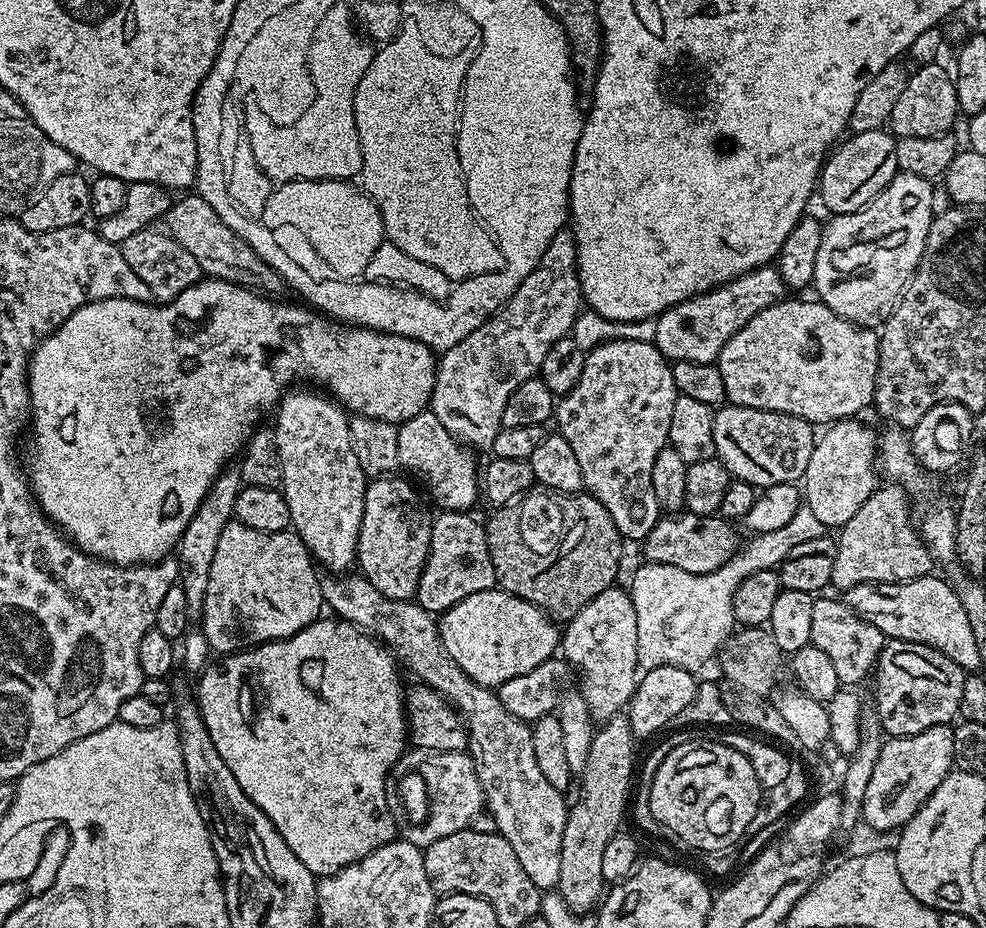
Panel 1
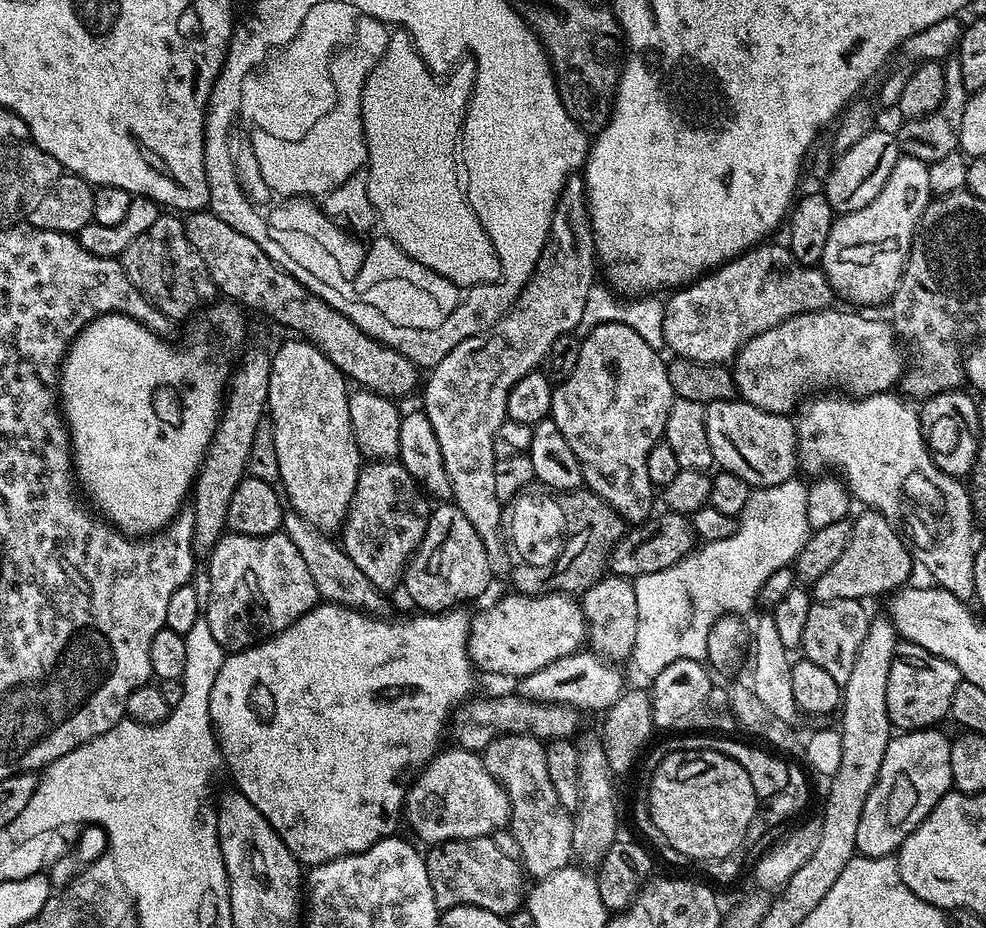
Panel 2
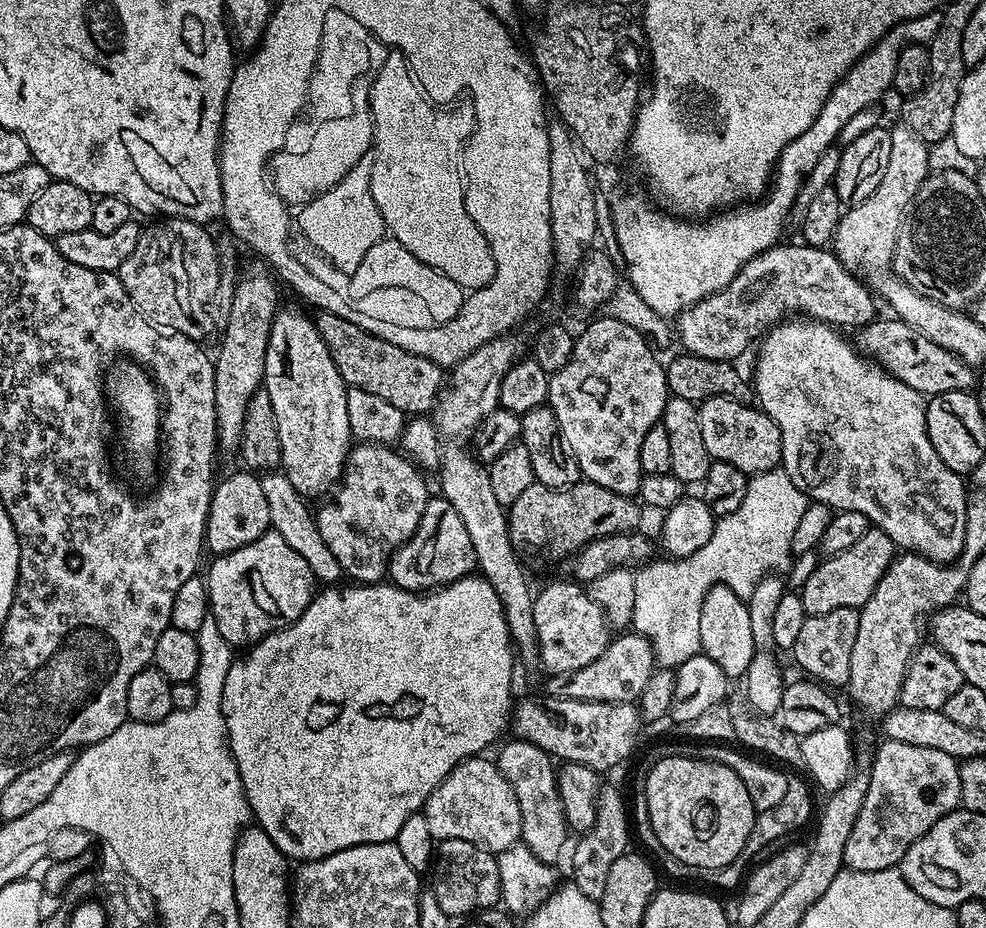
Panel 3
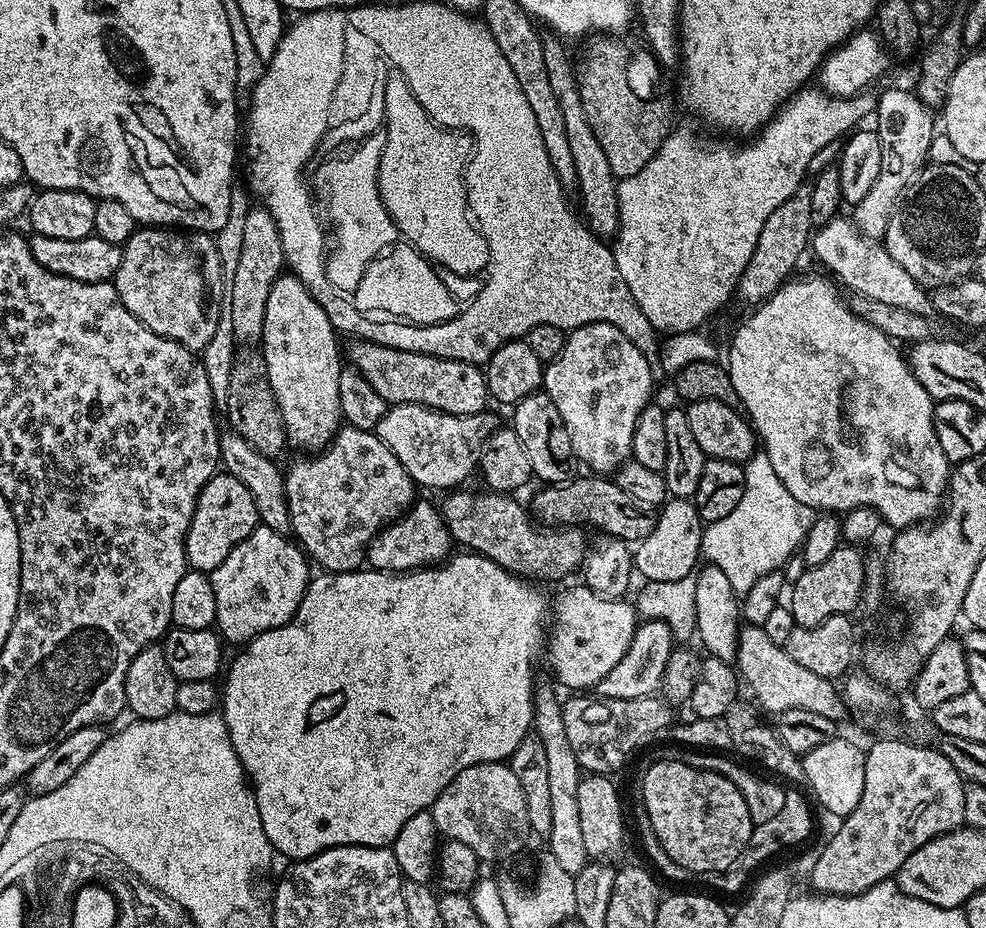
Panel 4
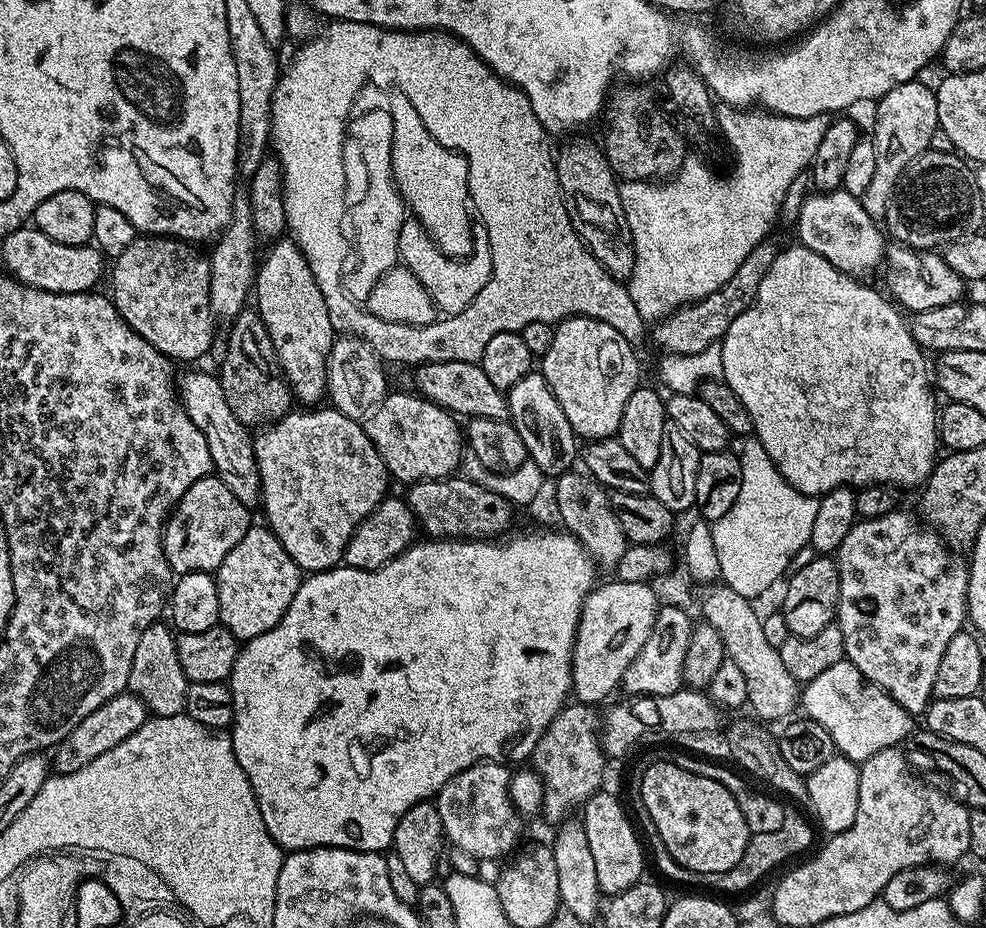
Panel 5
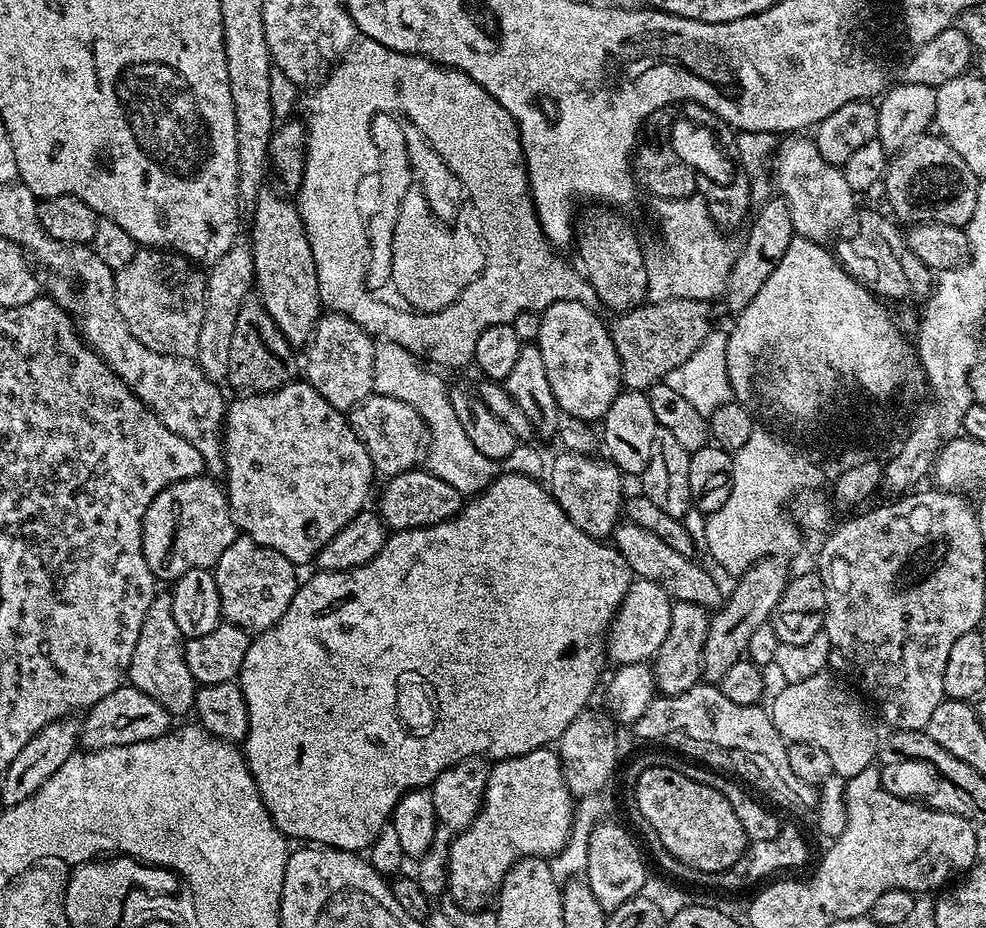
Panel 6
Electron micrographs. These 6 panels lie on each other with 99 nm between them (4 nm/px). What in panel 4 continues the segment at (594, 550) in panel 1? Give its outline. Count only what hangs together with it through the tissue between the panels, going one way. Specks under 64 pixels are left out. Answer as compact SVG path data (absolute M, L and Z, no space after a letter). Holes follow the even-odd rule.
M600 474L584 475L559 486L541 487L541 492L530 503L533 517L545 526L597 524L601 533L625 542L644 540L656 529L657 513L642 502L634 502L634 498L626 494L626 490L616 485L615 479L605 478Z

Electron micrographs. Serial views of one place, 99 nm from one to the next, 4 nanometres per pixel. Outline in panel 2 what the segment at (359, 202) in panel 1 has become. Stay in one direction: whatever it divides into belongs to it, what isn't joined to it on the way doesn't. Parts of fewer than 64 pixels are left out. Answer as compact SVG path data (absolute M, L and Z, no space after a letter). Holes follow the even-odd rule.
M288 198L273 210L267 213L270 238L290 254L290 258L301 270L307 269L308 264L308 236L313 236L320 243L320 248L336 263L336 268L345 276L345 281L352 281L362 270L362 262L366 251L365 245L359 244L357 237L351 231L345 230L341 225L331 221L324 215L321 205L308 198Z

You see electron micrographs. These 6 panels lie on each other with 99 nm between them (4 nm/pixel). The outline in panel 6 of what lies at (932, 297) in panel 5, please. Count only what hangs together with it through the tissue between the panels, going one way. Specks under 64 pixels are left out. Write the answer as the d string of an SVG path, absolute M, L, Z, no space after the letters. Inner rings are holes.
M863 212L859 213L855 221L856 229L834 247L834 255L841 266L858 283L869 290L874 289L877 297L885 301L904 300L907 296L927 297L933 290L933 269L928 268L926 262L922 262L922 258L918 258L918 254L908 248L908 240L901 225L880 212Z

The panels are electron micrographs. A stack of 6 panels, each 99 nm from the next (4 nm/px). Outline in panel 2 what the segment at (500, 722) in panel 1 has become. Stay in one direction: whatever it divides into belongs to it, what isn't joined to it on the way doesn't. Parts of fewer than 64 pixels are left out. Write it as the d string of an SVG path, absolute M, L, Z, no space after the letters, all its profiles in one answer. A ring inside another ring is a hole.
M291 510L285 511L282 531L290 538L290 542L294 542L298 554L302 554L302 558L306 561L306 567L310 569L310 578L314 578L314 586L321 601L356 608L359 612L369 614L387 613L389 597L379 592L374 582L370 582L370 578L366 578L366 574L362 574L362 570L358 570L358 566L350 562L343 547L337 541L335 544L332 541L335 539L329 533L320 532L314 526L310 526L306 518ZM499 736L486 746L482 753L482 759L486 770L490 770L493 778L506 790L510 802L510 829L518 842L520 851L519 863L523 871L533 881L546 878L554 874L554 870L562 870L567 864L573 863L572 855L572 816L569 809L558 802L558 794L554 785L550 782L550 773L546 771L545 745L533 736Z

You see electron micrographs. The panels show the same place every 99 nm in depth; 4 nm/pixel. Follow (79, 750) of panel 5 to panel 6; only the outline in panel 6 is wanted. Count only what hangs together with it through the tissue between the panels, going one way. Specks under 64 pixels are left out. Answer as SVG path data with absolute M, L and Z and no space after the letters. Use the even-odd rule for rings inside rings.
M121 686L106 694L106 698L99 700L93 708L87 709L80 724L78 744L81 749L97 752L103 748L153 740L163 736L169 728L169 714L162 706L158 706L158 702L154 702L154 698L142 694L142 690L137 688Z

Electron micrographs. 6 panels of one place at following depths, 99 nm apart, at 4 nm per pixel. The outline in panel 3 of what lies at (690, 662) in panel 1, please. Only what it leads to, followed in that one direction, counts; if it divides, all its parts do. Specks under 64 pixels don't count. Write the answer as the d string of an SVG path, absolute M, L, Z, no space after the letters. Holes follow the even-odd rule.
M783 467L771 468L768 472L757 472L749 479L746 498L742 498L742 506L734 510L734 514L719 517L710 534L710 542L702 546L702 550L694 550L694 554L679 558L659 558L635 569L634 578L634 614L631 627L640 636L646 637L656 655L657 665L661 668L677 669L686 658L701 655L699 640L699 619L701 617L703 599L715 584L725 584L745 602L754 592L760 579L769 575L776 567L787 561L790 556L791 538L801 521L802 514L809 506L809 499L794 482L785 474Z

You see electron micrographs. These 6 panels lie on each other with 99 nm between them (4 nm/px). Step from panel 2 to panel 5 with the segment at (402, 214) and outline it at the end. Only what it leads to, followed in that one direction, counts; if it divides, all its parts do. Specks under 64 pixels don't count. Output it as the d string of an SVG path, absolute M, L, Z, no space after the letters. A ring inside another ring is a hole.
M398 90L386 100L390 118L394 118L392 176L403 196L407 211L427 230L430 238L448 256L468 257L472 253L474 216L468 198L468 163L460 152L442 146L418 118L414 102Z

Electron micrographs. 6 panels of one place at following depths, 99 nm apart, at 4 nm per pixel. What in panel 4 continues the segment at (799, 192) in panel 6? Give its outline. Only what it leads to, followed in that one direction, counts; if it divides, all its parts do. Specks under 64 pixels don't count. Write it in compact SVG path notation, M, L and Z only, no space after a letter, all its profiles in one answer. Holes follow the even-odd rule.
M837 214L832 220L819 225L813 231L810 248L848 286L849 293L874 298L874 302L886 302L923 316L933 311L929 293L920 289L921 281L910 278L910 274L906 274L906 270L902 270L902 266L890 258L883 243L876 238L865 238L851 219L843 220L843 215Z

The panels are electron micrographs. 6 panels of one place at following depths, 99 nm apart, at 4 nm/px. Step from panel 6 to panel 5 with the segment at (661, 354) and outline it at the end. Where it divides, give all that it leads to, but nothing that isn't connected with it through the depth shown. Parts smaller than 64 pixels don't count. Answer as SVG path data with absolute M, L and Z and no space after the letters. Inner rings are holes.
M768 238L758 246L754 246L754 250L750 250L750 254L746 254L746 262L742 262L742 266L738 266L738 270L734 270L734 278L730 278L730 282L726 282L726 286L722 286L718 290L714 290L714 294L706 294L706 298L696 300L688 307L679 308L677 312L664 317L653 327L656 328L653 332L651 329L650 340L653 340L661 348L659 351L664 354L669 352L698 354L709 348L711 344L719 344L724 339L726 330L730 330L734 318L738 318L738 314L746 314L746 310L752 307L758 294L758 286L762 286L762 278L766 278L766 270L770 270L777 251L777 245L772 245L771 239Z

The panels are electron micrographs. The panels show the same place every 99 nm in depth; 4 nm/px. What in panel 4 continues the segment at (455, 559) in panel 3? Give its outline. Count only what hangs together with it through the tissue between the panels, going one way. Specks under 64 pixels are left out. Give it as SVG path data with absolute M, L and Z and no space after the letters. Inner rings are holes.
M420 498L399 520L387 524L369 542L366 560L378 572L414 572L418 568L445 563L453 551L451 548L454 548L454 541L444 521L443 511L437 505L435 508L430 501Z

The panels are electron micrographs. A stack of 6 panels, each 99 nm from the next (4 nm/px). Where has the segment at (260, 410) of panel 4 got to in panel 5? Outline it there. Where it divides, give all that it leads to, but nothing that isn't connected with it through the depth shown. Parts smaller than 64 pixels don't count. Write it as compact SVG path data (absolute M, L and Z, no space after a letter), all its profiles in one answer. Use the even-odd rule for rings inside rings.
M245 306L230 321L228 345L224 348L224 357L220 360L220 385L222 394L226 394L226 402L230 410L234 410L234 418L245 426L267 426L273 421L281 420L293 407L292 387L284 379L280 369L278 354L274 350L274 342L270 342L270 334L262 322L260 313L255 307Z

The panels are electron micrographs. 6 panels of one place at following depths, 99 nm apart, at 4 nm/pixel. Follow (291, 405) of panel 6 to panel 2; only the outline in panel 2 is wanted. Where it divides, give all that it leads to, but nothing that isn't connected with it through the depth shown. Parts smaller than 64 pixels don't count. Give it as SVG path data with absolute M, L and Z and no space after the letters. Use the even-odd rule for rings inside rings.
M374 460L365 463L358 474L352 505L342 529L344 552L385 594L401 587L404 568L416 553L428 525L430 500L421 485L396 460Z

